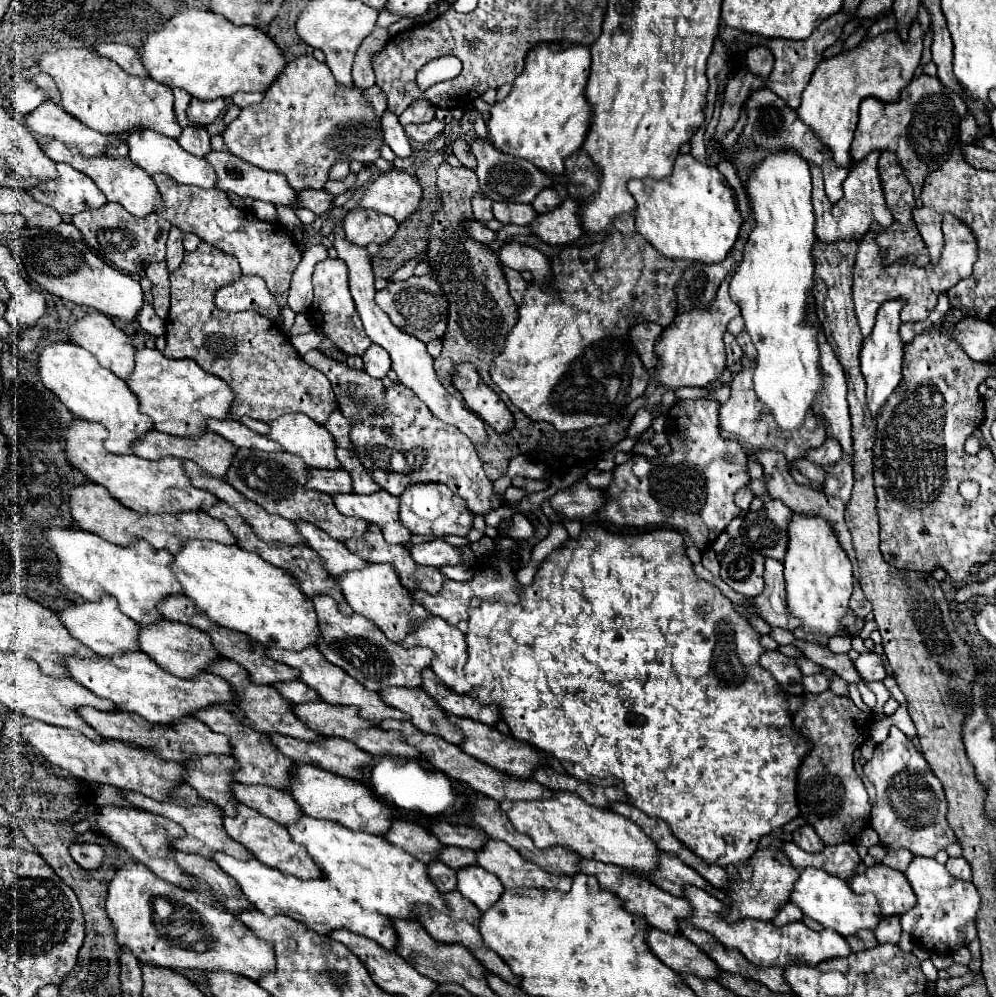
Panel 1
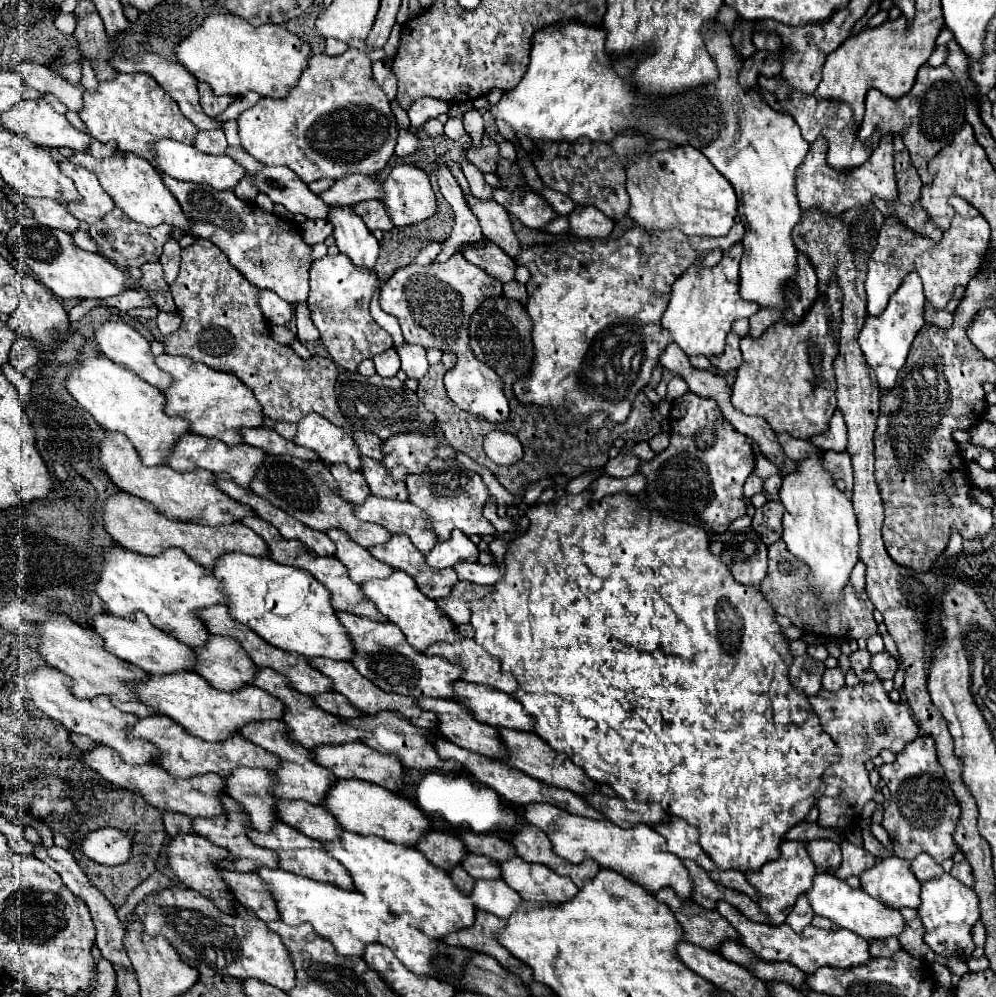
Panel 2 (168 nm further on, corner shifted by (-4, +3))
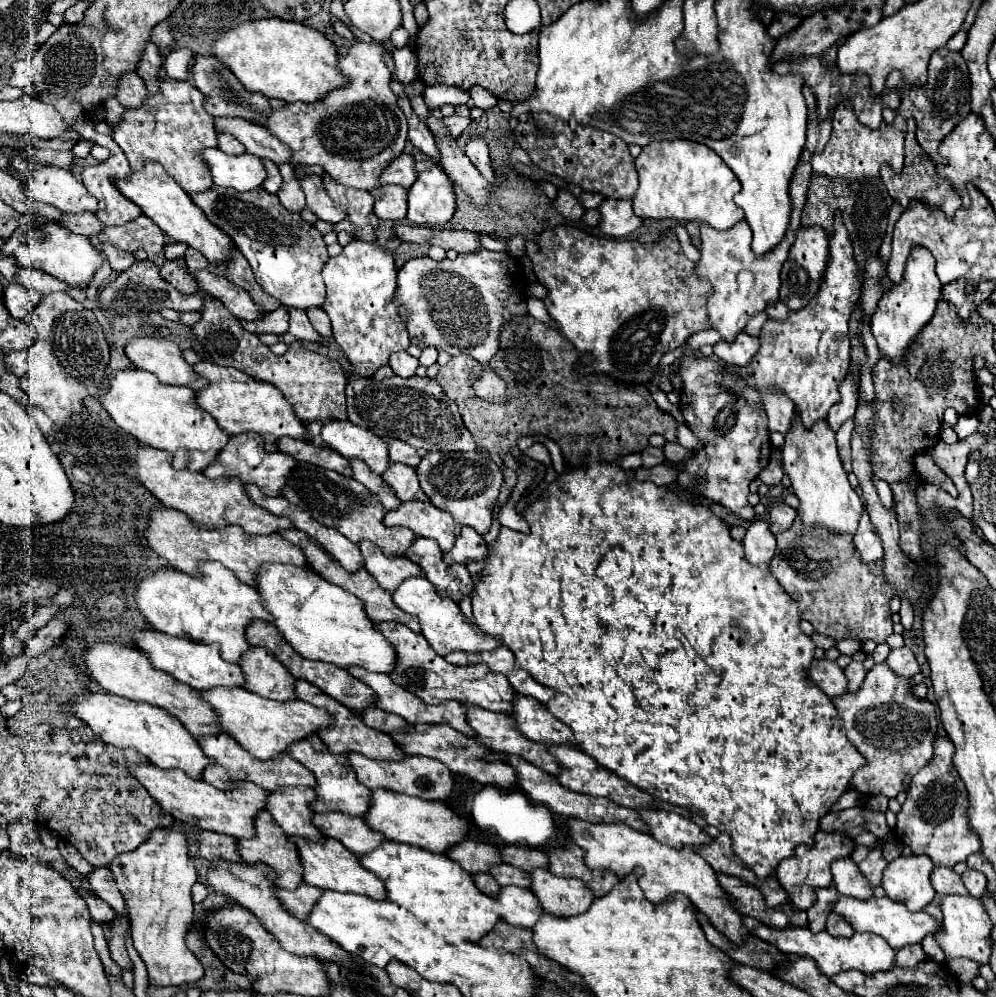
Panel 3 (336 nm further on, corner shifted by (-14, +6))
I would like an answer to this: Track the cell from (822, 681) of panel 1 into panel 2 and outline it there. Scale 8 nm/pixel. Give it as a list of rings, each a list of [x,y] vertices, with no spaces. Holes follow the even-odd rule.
[[[840,666],[824,672],[822,686],[824,686],[826,690],[840,690],[840,688],[844,686],[844,672],[840,670]]]

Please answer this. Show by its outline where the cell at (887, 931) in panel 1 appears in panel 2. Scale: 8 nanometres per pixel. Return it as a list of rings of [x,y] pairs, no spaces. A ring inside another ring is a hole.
[[[902,908],[900,914],[904,916],[906,920],[906,928],[904,932],[898,936],[900,944],[904,950],[908,950],[914,958],[920,958],[920,960],[926,960],[926,962],[936,962],[936,954],[926,946],[926,942],[922,940],[924,936],[924,926],[922,926],[922,920],[918,916],[916,910],[910,910],[910,908]]]

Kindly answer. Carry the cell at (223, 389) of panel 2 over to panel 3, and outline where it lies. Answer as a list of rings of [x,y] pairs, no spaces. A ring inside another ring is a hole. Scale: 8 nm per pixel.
[[[200,361],[200,363],[192,365],[192,369],[208,381],[206,389],[196,391],[194,403],[200,409],[208,411],[218,421],[218,425],[224,433],[228,433],[228,435],[238,435],[238,433],[246,433],[246,431],[260,433],[266,443],[266,449],[270,449],[270,451],[276,451],[276,441],[284,435],[292,437],[292,439],[304,439],[304,441],[310,439],[306,425],[296,415],[292,415],[294,411],[292,411],[290,403],[270,383],[256,381],[254,377],[250,377],[238,369],[222,367],[212,361]]]

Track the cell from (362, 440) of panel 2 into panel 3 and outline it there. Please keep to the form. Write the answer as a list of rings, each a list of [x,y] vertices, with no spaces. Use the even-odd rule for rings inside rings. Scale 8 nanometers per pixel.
[[[398,439],[388,441],[388,453],[390,453],[390,461],[398,461],[410,467],[416,467],[420,463],[420,453],[408,443],[402,443]]]

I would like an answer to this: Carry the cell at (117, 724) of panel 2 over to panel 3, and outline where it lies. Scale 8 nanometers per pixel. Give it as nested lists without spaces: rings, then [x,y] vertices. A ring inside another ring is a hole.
[[[88,691],[84,695],[76,695],[70,701],[74,717],[84,721],[100,739],[112,743],[116,747],[134,747],[140,751],[152,765],[162,769],[182,769],[188,777],[200,779],[202,769],[210,763],[210,759],[202,753],[198,741],[178,723],[176,717],[148,703],[132,703],[120,695],[112,693],[94,693]]]

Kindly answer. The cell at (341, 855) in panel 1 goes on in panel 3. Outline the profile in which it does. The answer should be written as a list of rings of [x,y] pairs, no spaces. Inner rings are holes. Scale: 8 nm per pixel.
[[[386,839],[376,851],[362,855],[360,863],[384,881],[388,901],[406,907],[444,943],[460,945],[462,941],[472,941],[480,945],[481,938],[502,917],[498,901],[478,891],[472,875],[456,865],[456,861],[446,859],[446,855],[436,855],[420,847]]]

